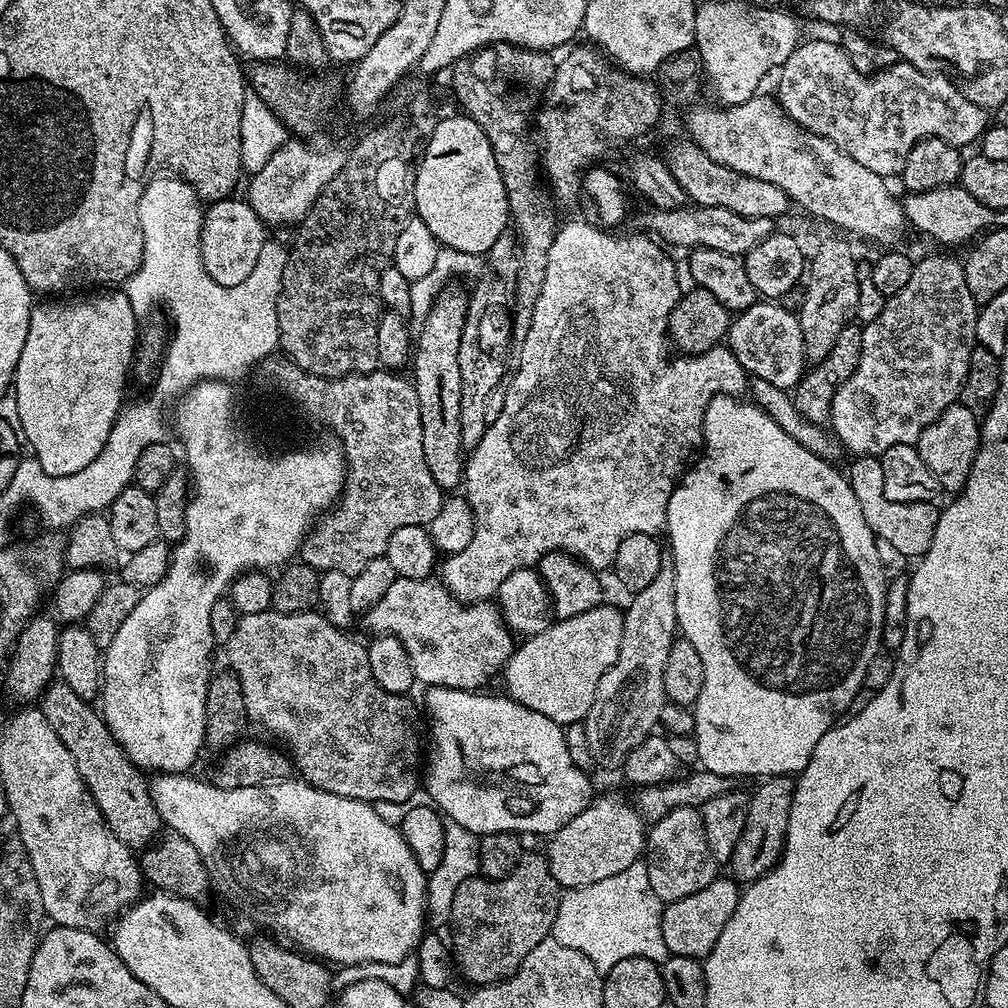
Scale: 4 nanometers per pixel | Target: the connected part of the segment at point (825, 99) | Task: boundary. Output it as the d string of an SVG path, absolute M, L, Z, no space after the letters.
M832 40L797 43L792 51L783 57L778 69L779 76L780 106L795 124L834 142L834 146L854 158L854 162L859 162L861 166L866 166L866 170L874 170L874 174L885 178L899 177L903 173L906 158L918 142L938 138L957 146L975 145L990 124L989 113L985 108L974 103L959 87L955 88L947 80L947 75L923 72L912 64L903 62L882 68L872 75L860 73L854 68L847 51L840 49Z

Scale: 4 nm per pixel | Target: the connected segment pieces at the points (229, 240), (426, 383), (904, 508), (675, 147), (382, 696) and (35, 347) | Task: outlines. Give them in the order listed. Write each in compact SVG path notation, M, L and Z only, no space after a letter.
M231 196L213 201L206 209L200 231L200 253L203 266L210 278L222 286L238 286L250 276L261 257L262 246L268 239L265 223L249 203Z
M441 292L428 315L423 317L424 326L420 330L420 337L419 334L415 337L414 353L410 358L410 379L416 385L418 410L422 414L422 454L426 454L426 466L430 474L434 474L434 482L441 490L461 487L466 463L460 421L458 354L467 318L467 304L468 296L464 292Z
M862 456L853 461L853 464L846 468L848 485L854 490L854 498L858 498L862 518L866 518L866 526L870 526L877 541L883 542L893 553L897 552L900 556L925 556L930 550L930 542L934 542L934 530L938 530L941 509L935 508L937 505L931 500L892 502L890 498L886 498L879 459L874 456Z
M683 139L676 140L669 146L666 161L670 174L674 174L674 178L682 186L685 197L695 205L726 208L744 217L770 217L775 220L790 208L785 191L772 182L744 175L730 166L722 166L722 162L714 162L714 158L710 158L710 154L693 144L691 139Z
M267 610L241 615L226 646L227 667L242 682L249 721L261 724L285 744L295 771L306 783L342 798L365 800L373 806L382 802L408 804L416 787L422 784L420 716L407 695L390 694L374 682L367 647L344 632L347 631L343 627L330 623L327 616L316 610Z
M127 291L93 292L96 292L93 296L77 295L80 296L77 300L48 298L45 304L37 303L30 314L30 330L26 334L26 346L22 346L22 358L18 358L14 377L15 419L27 447L28 444L32 447L31 455L46 474L74 474L90 466L102 454L106 438L110 438L110 430L116 425L116 415L125 403L124 383L136 356L136 340L138 344L138 317Z

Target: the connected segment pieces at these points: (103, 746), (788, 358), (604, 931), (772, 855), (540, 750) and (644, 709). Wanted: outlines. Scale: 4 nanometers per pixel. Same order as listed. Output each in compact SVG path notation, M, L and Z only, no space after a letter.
M63 682L49 684L38 707L50 726L54 726L54 734L58 734L66 750L70 750L78 772L87 782L94 802L98 810L102 810L110 830L114 830L114 834L127 848L143 850L149 847L162 832L162 821L152 801L152 789L145 773L133 764L108 729L103 715L97 709L95 712L89 701L78 698L78 694L74 694L74 690L70 690L70 686Z
M757 302L751 304L747 310L739 313L733 319L731 326L728 328L726 337L727 347L738 358L738 362L748 371L749 377L757 376L766 378L766 382L779 388L789 390L795 389L796 383L804 377L806 371L806 349L804 339L802 338L802 326L800 325L799 315L788 308L783 308L780 302Z
M639 859L600 883L567 889L560 898L551 939L586 954L602 974L625 958L646 957L661 965L670 955L662 936L662 912L663 904L651 889L646 866Z
M791 775L770 776L759 781L760 784L748 796L746 826L742 826L742 836L730 861L731 875L740 882L751 882L762 878L780 861L786 842L786 826L790 822L790 806L794 802L796 781Z
M431 685L424 696L428 716L432 719L432 749L426 752L427 799L448 820L466 826L477 837L492 832L533 832L551 837L570 818L582 814L594 799L589 773L570 758L566 750L564 728L544 714L518 703L507 694L483 696L483 691Z
M664 559L660 564L658 574L654 574L654 582L646 586L646 590L638 590L631 597L628 608L623 609L624 629L622 630L621 646L618 648L618 658L598 680L594 692L594 700L590 710L583 718L586 730L586 742L590 742L590 754L597 765L604 768L619 769L624 759L646 737L657 731L662 714L662 706L666 702L664 694L664 671L666 658L670 654L670 646L678 638L676 622L676 607L674 606L674 566L671 559Z

